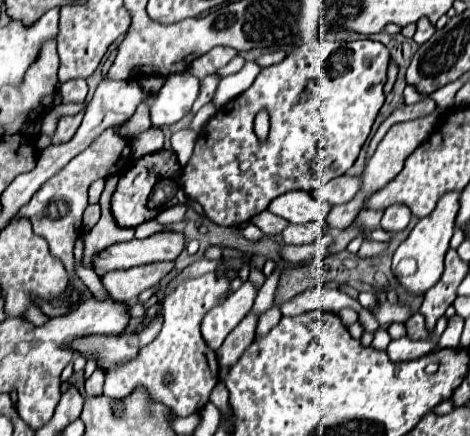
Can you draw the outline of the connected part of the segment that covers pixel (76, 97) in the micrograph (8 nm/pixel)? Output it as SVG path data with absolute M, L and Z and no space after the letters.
M72 79L60 85L62 103L84 103L88 94L85 79Z

